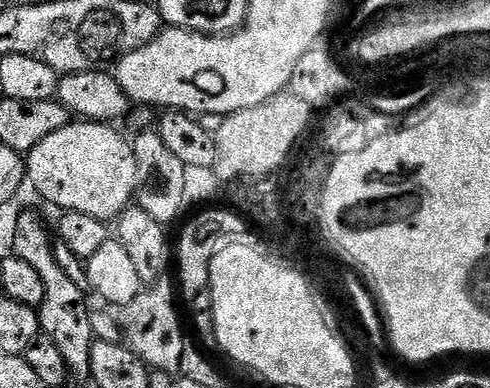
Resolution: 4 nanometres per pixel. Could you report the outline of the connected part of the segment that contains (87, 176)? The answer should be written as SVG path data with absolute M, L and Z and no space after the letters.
M78 120L55 135L47 135L27 155L27 181L45 201L58 205L58 210L83 215L95 215L95 219L109 223L121 216L121 212L130 208L137 192L137 168L130 138L109 123Z

